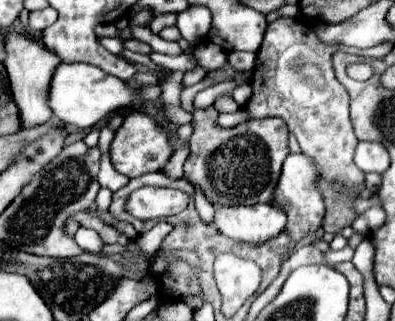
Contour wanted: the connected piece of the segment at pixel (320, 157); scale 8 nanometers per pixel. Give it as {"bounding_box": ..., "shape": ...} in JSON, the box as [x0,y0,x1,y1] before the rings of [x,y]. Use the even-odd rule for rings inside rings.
{"bounding_box":[245,18,365,234],"shape":[[[279,18],[271,22],[265,30],[261,50],[257,54],[255,74],[253,74],[253,96],[245,108],[249,119],[279,116],[285,120],[289,132],[293,132],[301,144],[301,152],[315,158],[321,180],[319,188],[325,198],[327,214],[323,220],[325,232],[339,234],[343,226],[355,220],[351,190],[365,180],[365,174],[355,166],[353,154],[357,148],[357,136],[349,120],[349,94],[335,78],[331,56],[343,46],[327,46],[317,40],[317,34],[309,24],[297,18]],[[341,180],[343,190],[333,192],[331,182]]]}

